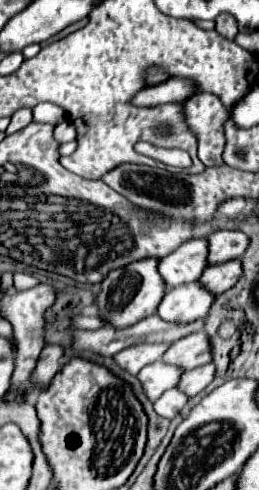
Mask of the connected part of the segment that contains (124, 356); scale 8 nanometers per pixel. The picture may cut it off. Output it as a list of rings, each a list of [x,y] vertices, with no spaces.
[[[140,343],[134,347],[126,347],[114,359],[122,369],[130,371],[132,375],[138,375],[142,367],[162,359],[162,355],[166,353],[168,347],[170,347],[170,343]]]

